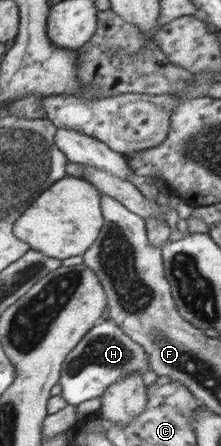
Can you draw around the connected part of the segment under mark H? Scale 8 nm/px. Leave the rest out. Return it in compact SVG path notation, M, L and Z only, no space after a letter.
M102 318L102 322L95 323L65 355L62 369L59 369L60 395L67 404L77 406L83 401L100 398L109 385L127 373L143 372L148 368L148 357L143 346L132 341L112 320Z

